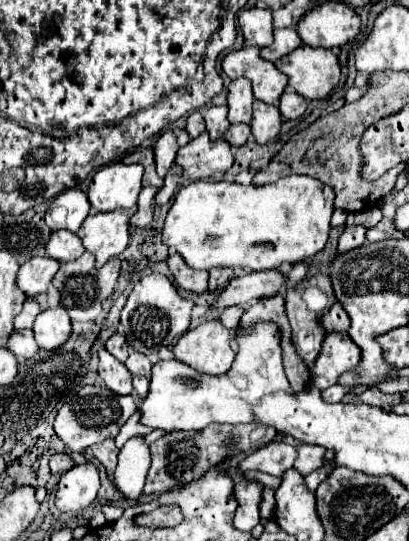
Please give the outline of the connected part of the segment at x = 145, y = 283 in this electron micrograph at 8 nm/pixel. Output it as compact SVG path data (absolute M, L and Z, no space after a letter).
M150 273L146 277L142 277L124 309L122 309L122 327L124 327L124 335L128 339L128 345L144 355L152 355L156 353L160 347L170 347L174 343L174 339L178 339L180 335L184 335L188 331L190 325L190 311L192 311L194 303L180 297L176 287L168 281L168 277L160 275L160 273Z

